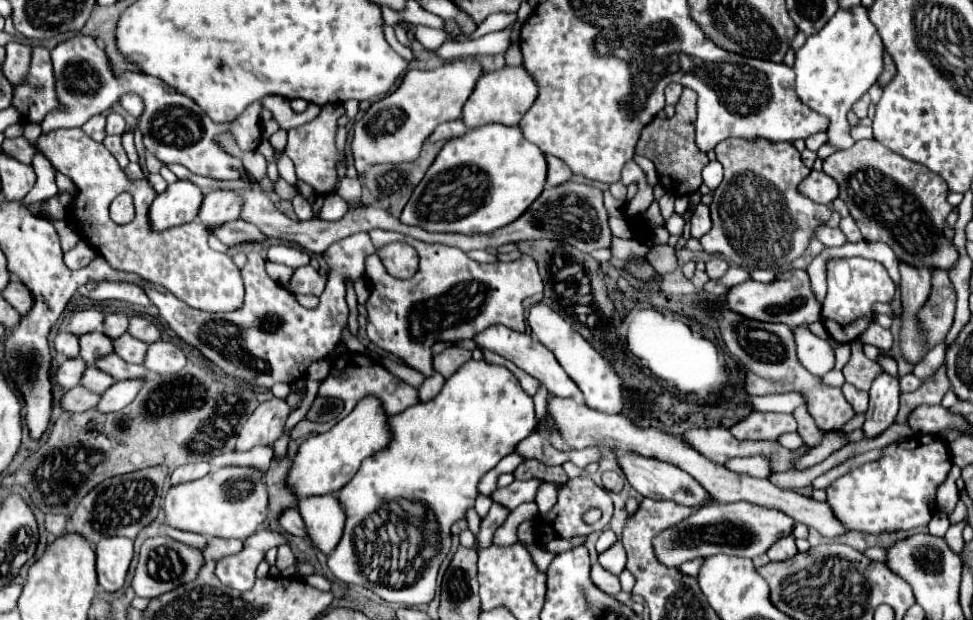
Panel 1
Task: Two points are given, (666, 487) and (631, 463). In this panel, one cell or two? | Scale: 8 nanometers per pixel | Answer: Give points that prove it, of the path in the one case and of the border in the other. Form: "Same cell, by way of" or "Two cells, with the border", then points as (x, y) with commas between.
Same cell, by way of (647, 474)

